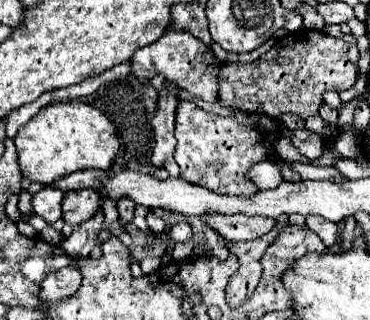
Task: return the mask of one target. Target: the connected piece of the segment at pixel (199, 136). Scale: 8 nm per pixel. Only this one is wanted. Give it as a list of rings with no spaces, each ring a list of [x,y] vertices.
[[[178,101],[176,107],[176,153],[180,177],[194,185],[204,185],[220,195],[252,197],[258,189],[248,181],[248,169],[268,157],[274,157],[274,143],[282,137],[278,119],[264,113],[234,111],[230,117],[220,117],[200,109],[192,101]]]

